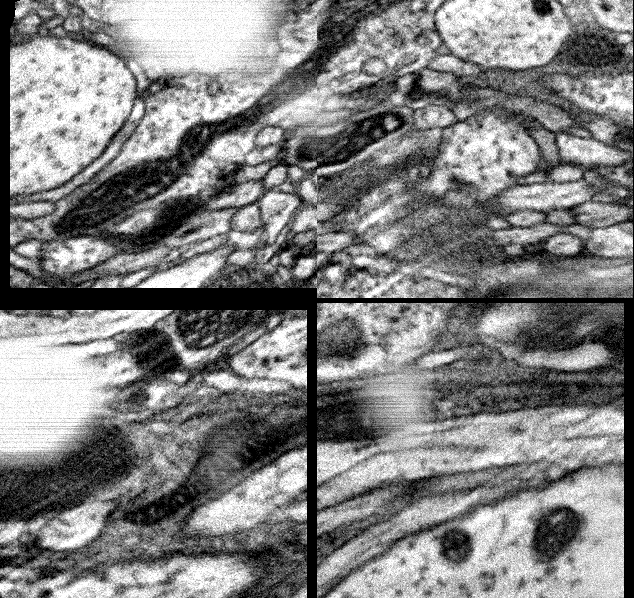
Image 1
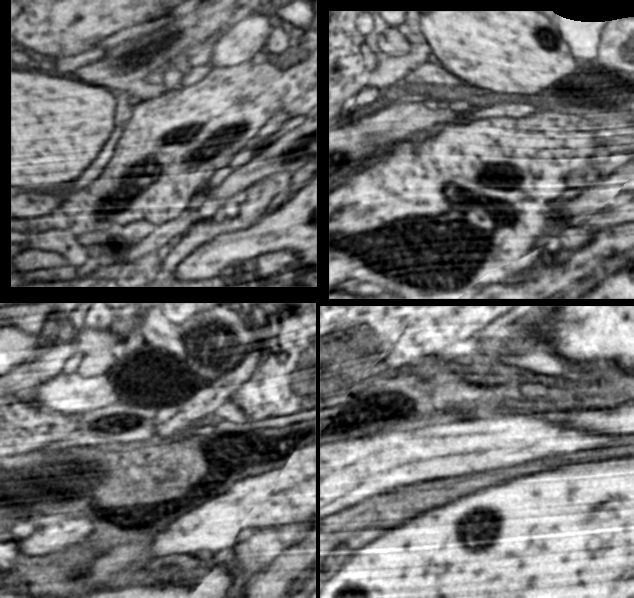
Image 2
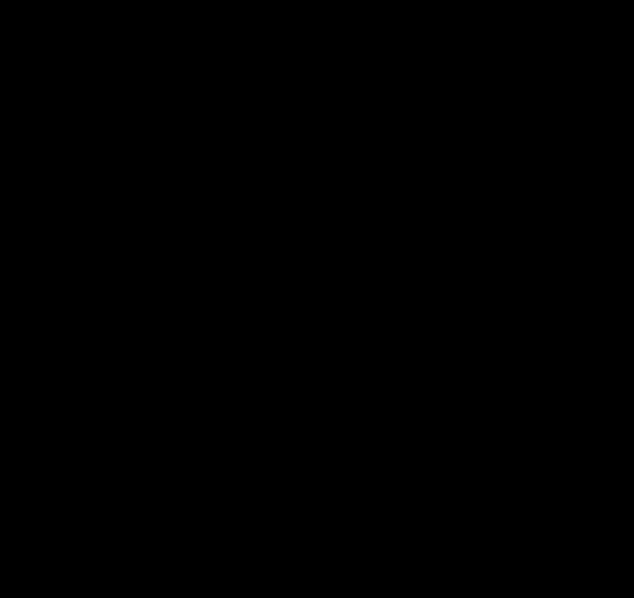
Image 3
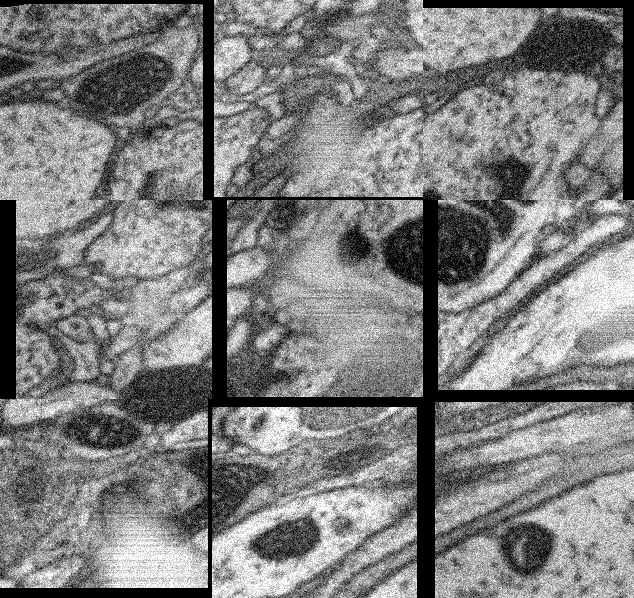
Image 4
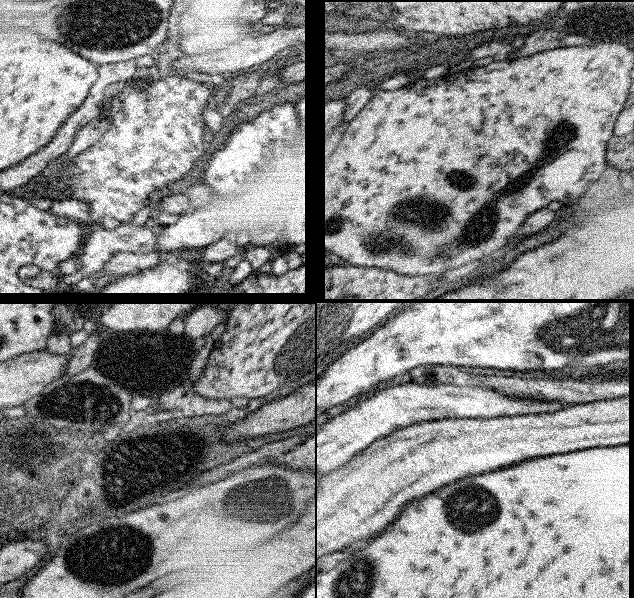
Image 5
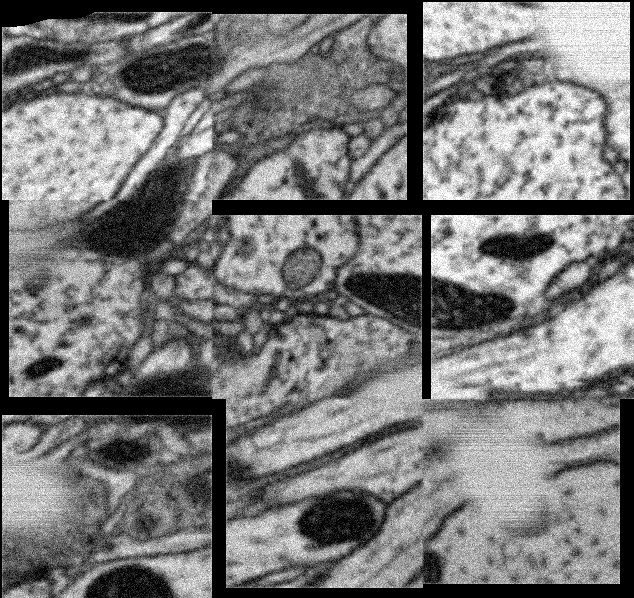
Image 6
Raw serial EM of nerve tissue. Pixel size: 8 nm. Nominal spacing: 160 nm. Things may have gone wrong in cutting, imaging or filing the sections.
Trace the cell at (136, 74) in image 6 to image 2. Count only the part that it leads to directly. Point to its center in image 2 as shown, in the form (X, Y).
(133, 60)

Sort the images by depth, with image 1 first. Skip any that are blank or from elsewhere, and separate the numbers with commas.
1, 2, 4, 5, 6

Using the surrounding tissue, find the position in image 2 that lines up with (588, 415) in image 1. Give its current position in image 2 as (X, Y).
(611, 423)

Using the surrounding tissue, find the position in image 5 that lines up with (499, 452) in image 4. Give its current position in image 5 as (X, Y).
(442, 411)

